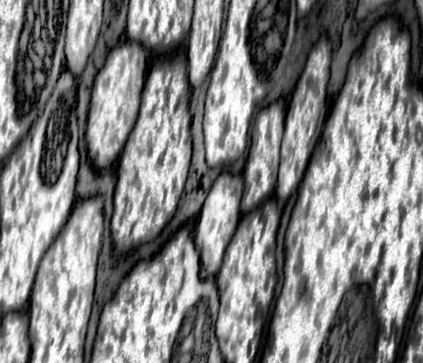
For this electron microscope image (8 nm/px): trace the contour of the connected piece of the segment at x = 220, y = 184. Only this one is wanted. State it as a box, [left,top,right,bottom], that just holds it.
[195,173,243,277]

